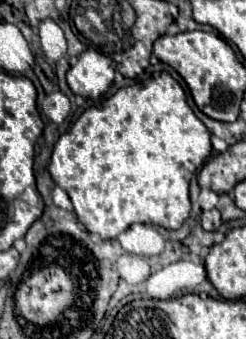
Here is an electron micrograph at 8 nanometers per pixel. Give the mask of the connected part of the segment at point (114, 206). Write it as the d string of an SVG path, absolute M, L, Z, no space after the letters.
M160 71L144 83L118 89L104 103L88 107L54 143L48 171L54 183L72 199L80 223L102 239L116 239L134 223L180 229L190 213L188 183L210 153L210 131L188 107L182 85L170 73Z

